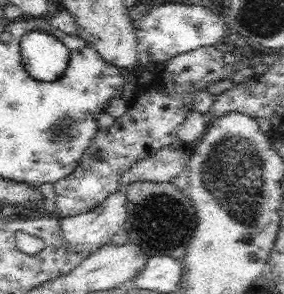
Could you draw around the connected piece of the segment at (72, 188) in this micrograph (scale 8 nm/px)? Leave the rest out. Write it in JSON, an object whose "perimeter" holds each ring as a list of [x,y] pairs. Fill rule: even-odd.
{"perimeter":[[[200,47],[175,54],[163,60],[161,64],[153,64],[151,69],[140,66],[134,70],[137,92],[133,100],[126,104],[125,114],[115,117],[115,121],[109,127],[99,126],[82,152],[81,158],[73,166],[73,170],[53,183],[57,215],[65,218],[97,206],[101,200],[105,200],[111,192],[117,190],[118,179],[125,172],[179,138],[181,125],[194,110],[197,94],[209,90],[211,84],[223,80],[225,65],[230,58],[216,47]],[[144,70],[150,71],[154,79],[151,84],[140,86],[138,78]],[[161,74],[169,74],[169,78],[172,78],[173,92],[167,90],[167,86],[159,77]]]}

